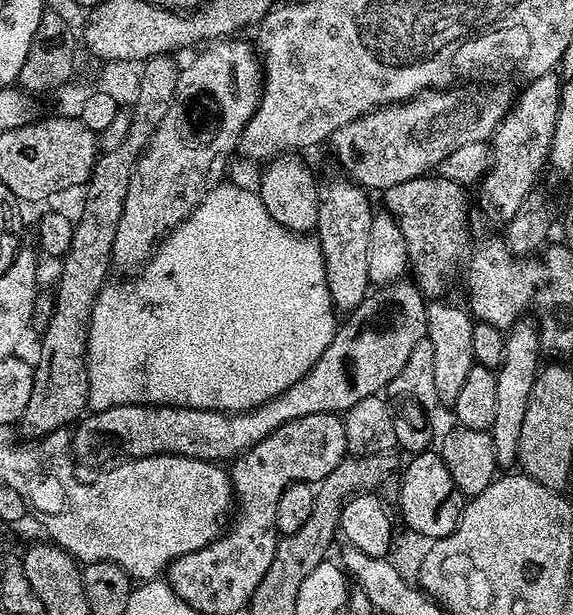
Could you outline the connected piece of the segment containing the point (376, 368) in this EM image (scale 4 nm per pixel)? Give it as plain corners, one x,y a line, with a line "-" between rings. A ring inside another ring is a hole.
400,281
380,286
372,290
367,298
361,301
361,305
357,305
355,310
346,316
347,324
344,327
342,324
336,330
333,341
329,341
325,353
321,353
313,369
309,369
309,373
305,373
301,381
285,389
285,393
265,401
259,407
254,407
252,411
228,413
206,411
196,407
156,407
150,403
126,403
104,411
91,411
74,424
71,454
79,461
107,459
111,454
129,459
140,459
150,455
184,455
208,461
234,460
235,456
257,445
257,441
269,437
273,429
297,417
309,417
313,413
339,415
347,412
353,405
357,405
357,401
365,401
365,397
378,395
384,389
390,388
397,373
401,373
402,367
405,366
405,361
409,361
409,353
413,353
417,341
421,341
426,336
427,305
428,300
414,281

